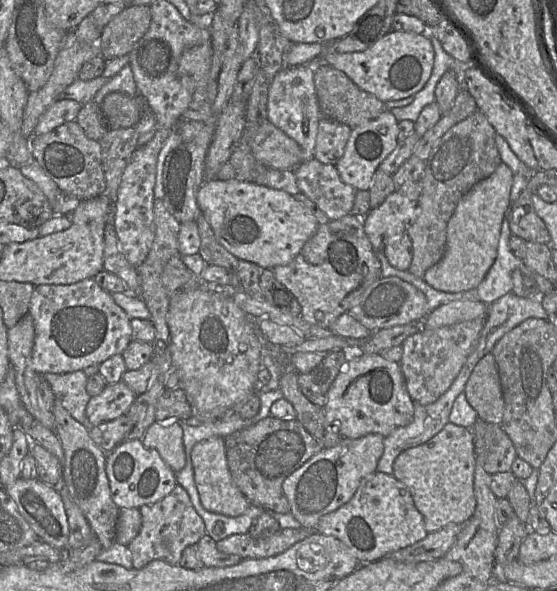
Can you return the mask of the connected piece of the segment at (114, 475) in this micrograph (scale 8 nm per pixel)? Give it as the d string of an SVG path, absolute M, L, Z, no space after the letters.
M140 439L126 440L106 453L105 471L112 499L120 509L138 508L158 502L176 486L175 472L155 449L146 448Z

